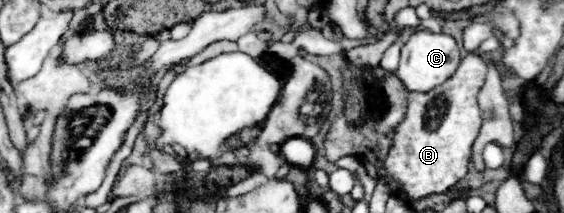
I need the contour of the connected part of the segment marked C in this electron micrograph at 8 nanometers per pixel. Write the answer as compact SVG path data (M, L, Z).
M417 30L411 34L411 38L407 40L407 44L403 44L401 48L401 62L397 68L397 78L405 84L407 90L415 90L415 92L429 92L435 86L439 86L441 82L445 82L459 66L461 62L461 46L459 42L441 32L429 32L429 30Z

